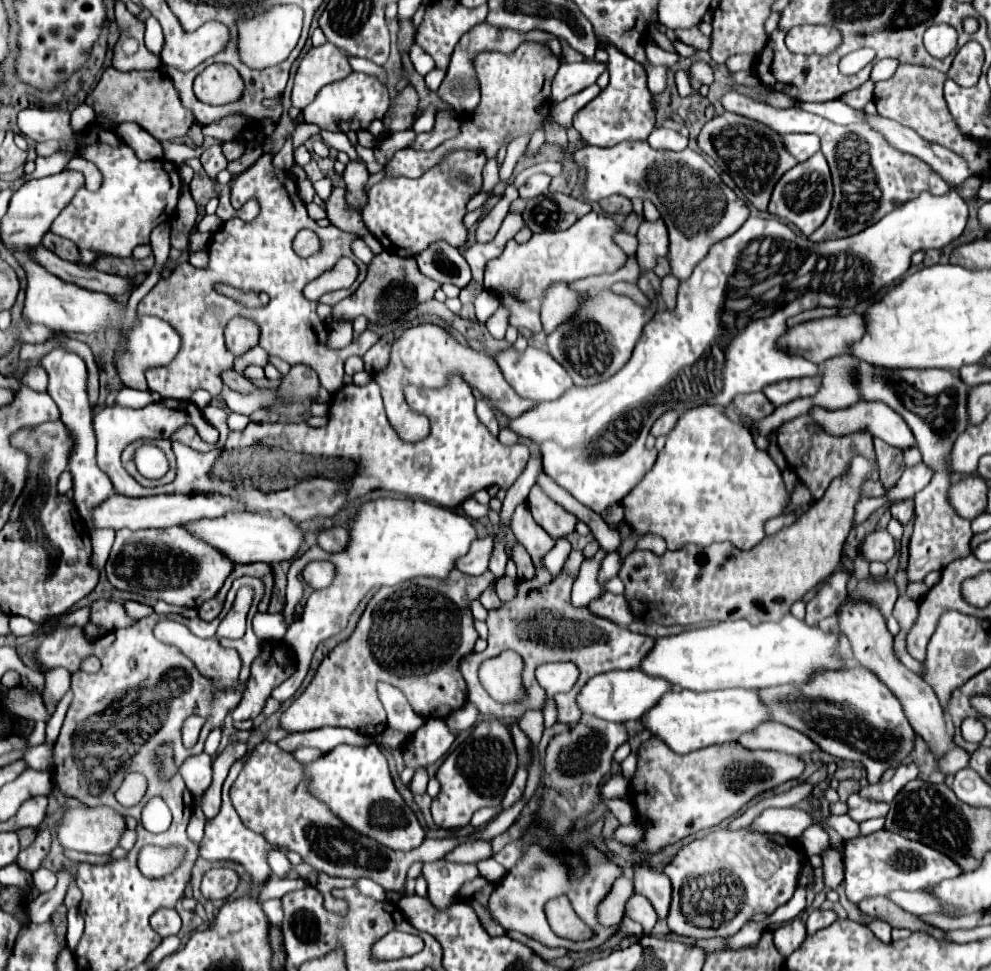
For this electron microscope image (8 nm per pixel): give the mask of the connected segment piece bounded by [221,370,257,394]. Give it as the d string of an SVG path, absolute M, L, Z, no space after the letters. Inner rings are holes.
M227 370L227 372L223 372L223 384L225 386L229 386L231 390L235 390L235 392L241 392L241 394L247 394L247 392L253 392L253 390L257 390L257 386L253 384L253 382L249 382L243 374L237 374L237 372L233 372L233 370Z

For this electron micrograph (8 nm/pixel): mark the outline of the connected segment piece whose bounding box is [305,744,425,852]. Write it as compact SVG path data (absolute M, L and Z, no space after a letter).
M375 744L369 746L337 746L327 752L323 758L305 766L305 774L309 776L311 792L323 800L333 814L337 814L347 826L357 832L375 838L379 844L391 850L415 850L425 840L425 832L411 812L411 808L403 802L399 792L393 786L387 758Z

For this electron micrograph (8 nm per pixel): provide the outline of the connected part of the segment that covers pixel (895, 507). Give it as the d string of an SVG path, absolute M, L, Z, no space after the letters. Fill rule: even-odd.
M901 500L901 502L895 502L891 504L891 514L895 520L899 520L901 524L907 524L913 516L913 502L911 500Z

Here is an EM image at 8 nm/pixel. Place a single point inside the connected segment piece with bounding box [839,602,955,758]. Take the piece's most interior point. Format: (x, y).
(872, 644)

